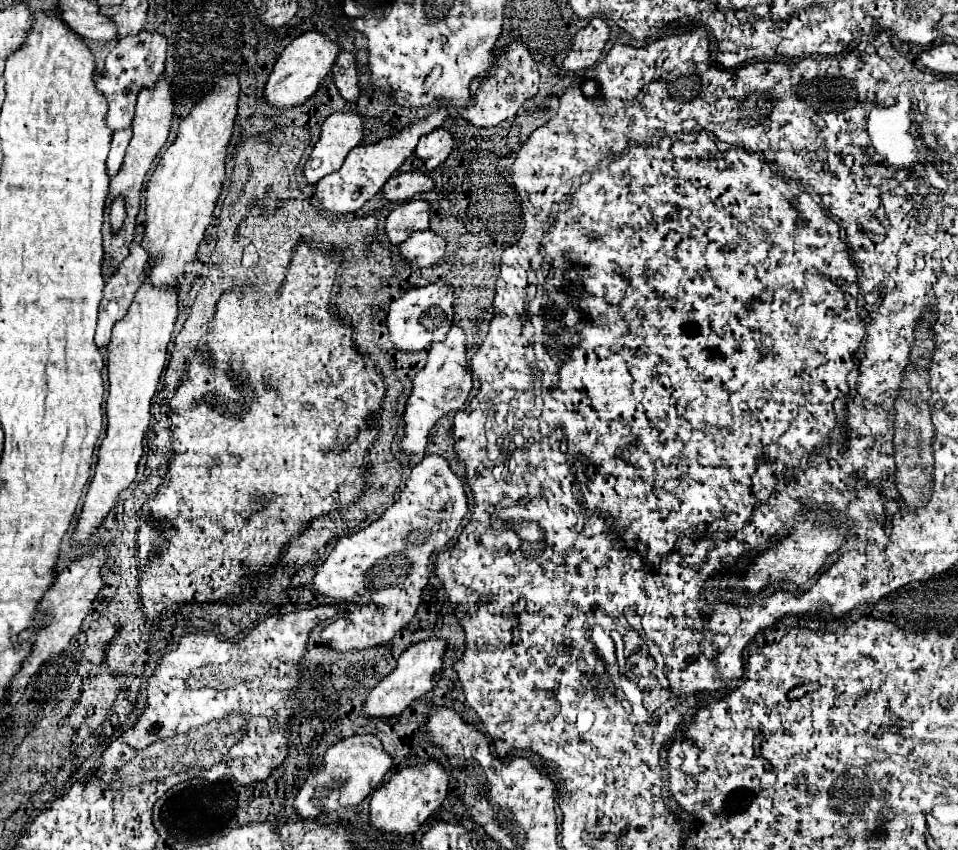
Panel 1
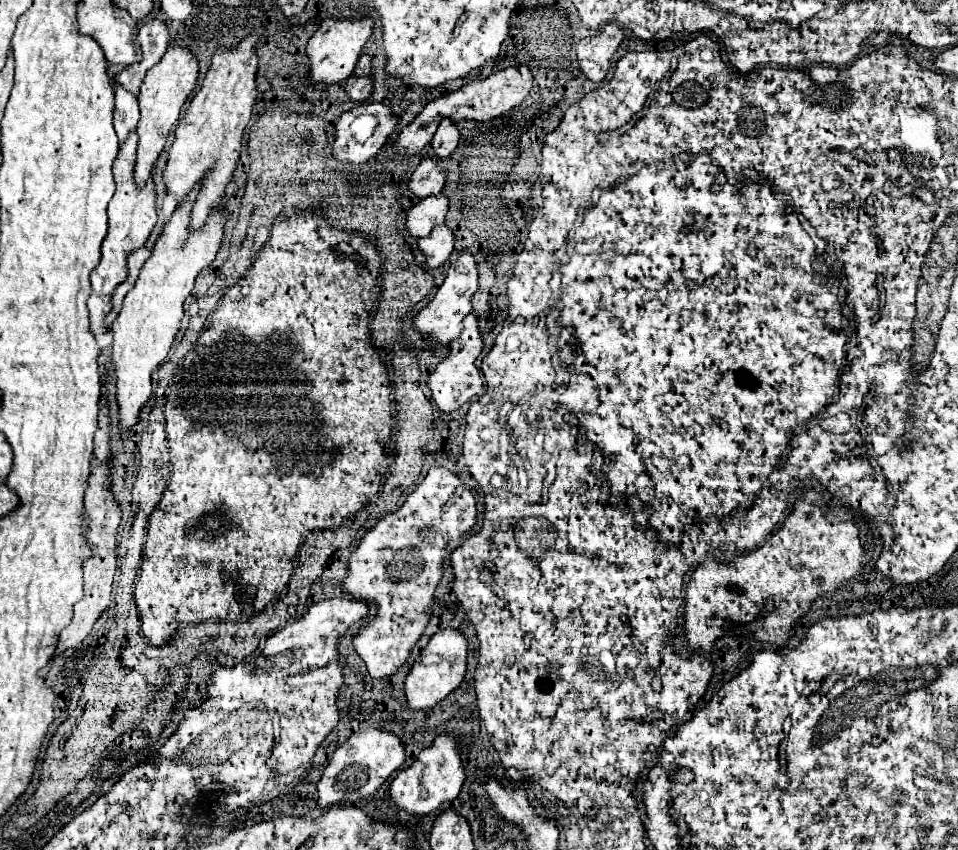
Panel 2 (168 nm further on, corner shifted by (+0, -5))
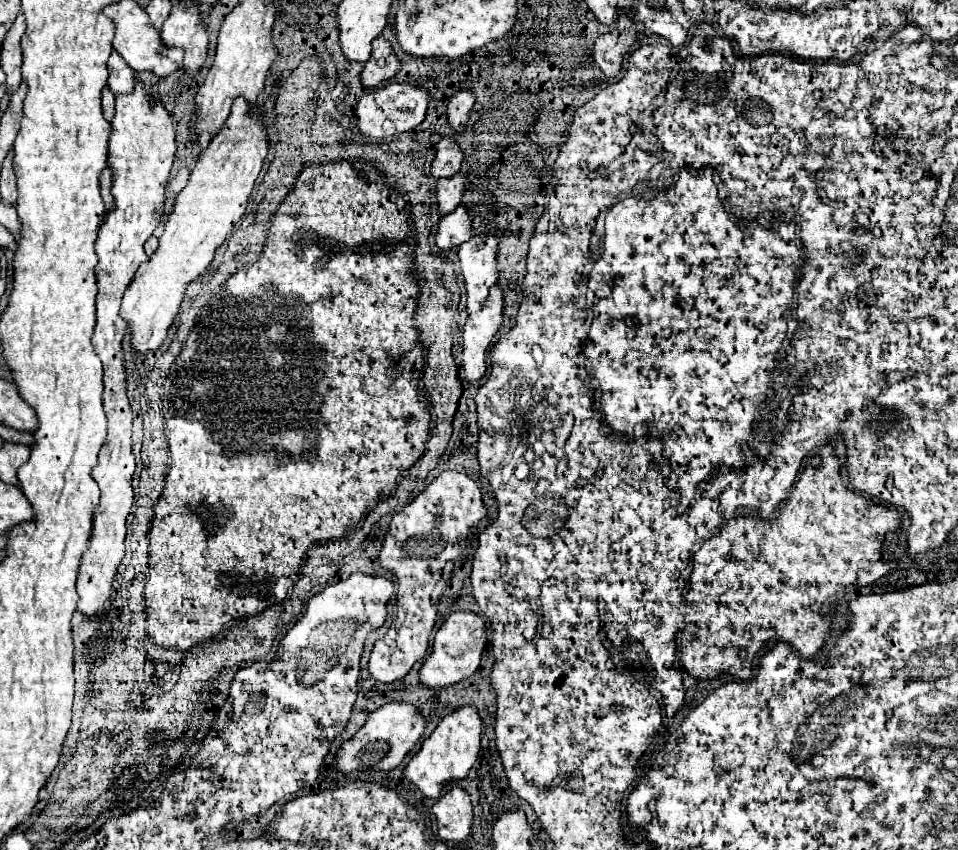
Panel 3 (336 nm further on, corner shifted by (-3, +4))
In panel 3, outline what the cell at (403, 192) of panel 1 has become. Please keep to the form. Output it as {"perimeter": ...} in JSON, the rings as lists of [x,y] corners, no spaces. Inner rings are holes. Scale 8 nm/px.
{"perimeter":[[[441,139],[437,143],[435,159],[431,165],[431,177],[433,179],[443,179],[443,177],[453,177],[463,161],[463,153],[457,147],[453,139]]]}

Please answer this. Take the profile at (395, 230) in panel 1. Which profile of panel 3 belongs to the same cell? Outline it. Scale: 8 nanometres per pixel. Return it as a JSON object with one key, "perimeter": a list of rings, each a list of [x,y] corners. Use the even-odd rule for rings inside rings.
{"perimeter":[[[455,173],[451,179],[439,179],[435,199],[439,215],[447,215],[461,203],[461,195],[465,191],[465,179],[461,173]]]}

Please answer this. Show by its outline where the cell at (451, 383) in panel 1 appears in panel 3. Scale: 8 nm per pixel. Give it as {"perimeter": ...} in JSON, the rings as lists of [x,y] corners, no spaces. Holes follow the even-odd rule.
{"perimeter":[[[491,287],[487,301],[483,303],[483,309],[475,315],[467,317],[467,323],[463,327],[463,367],[465,367],[465,379],[469,383],[479,381],[487,367],[485,367],[485,351],[489,349],[497,329],[501,327],[503,317],[503,291],[499,287]]]}

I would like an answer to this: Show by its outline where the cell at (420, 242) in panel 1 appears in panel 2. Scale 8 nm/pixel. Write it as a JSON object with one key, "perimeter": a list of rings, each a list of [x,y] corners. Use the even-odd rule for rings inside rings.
{"perimeter":[[[440,224],[430,232],[430,236],[418,240],[418,248],[426,254],[426,266],[438,268],[454,250],[454,232],[446,224]]]}

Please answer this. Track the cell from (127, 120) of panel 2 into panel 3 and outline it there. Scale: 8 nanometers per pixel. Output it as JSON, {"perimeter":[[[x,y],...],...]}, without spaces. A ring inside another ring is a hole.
{"perimeter":[[[111,53],[109,61],[109,89],[113,91],[115,97],[119,97],[121,93],[131,93],[135,89],[135,77],[133,77],[133,69],[119,57],[119,53]]]}

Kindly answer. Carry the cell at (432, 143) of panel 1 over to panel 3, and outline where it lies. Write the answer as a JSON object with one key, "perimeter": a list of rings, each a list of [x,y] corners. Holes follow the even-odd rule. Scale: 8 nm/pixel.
{"perimeter":[[[459,91],[451,97],[447,105],[447,121],[453,131],[463,133],[463,127],[467,123],[469,109],[473,107],[473,103],[475,103],[475,95],[471,91]]]}

